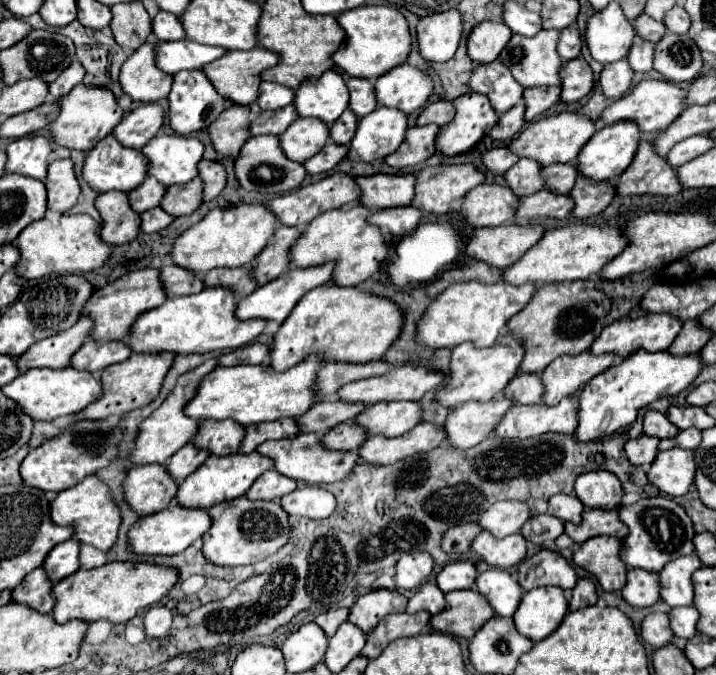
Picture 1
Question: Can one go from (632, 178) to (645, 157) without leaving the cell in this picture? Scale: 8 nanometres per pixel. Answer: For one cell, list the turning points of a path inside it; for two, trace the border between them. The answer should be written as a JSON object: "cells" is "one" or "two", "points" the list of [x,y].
{"cells":"one","points":[[641,168]]}

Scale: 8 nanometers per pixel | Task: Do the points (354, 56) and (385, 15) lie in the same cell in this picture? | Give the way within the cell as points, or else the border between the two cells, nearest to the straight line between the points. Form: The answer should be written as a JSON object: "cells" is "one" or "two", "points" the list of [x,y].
{"cells":"one","points":[[353,61],[379,47]]}

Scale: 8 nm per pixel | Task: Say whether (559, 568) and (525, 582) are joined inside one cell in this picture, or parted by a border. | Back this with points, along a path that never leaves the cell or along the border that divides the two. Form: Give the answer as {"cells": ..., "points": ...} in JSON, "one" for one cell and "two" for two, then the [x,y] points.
{"cells":"one","points":[[535,582]]}

